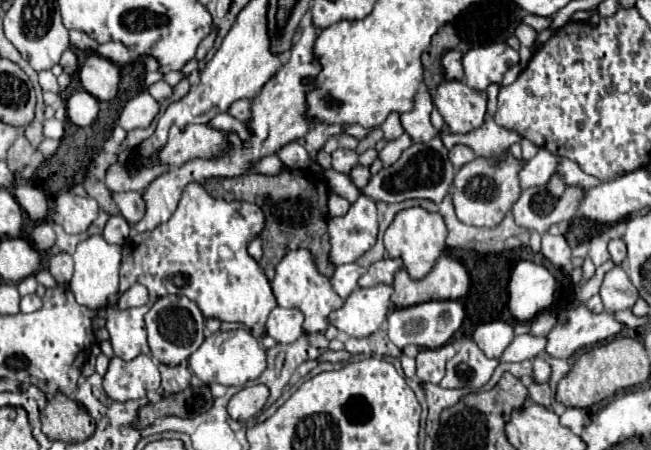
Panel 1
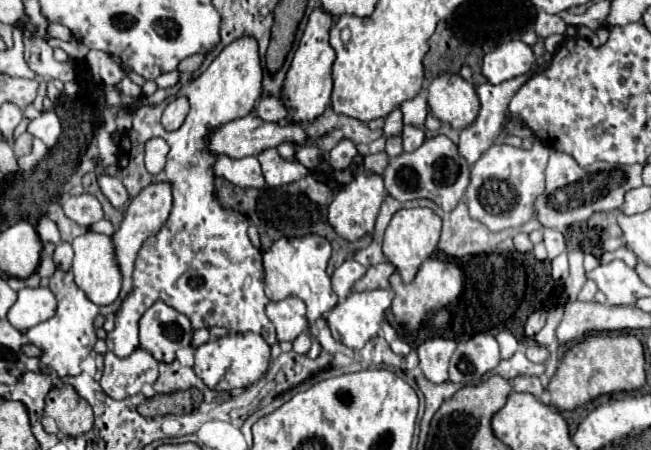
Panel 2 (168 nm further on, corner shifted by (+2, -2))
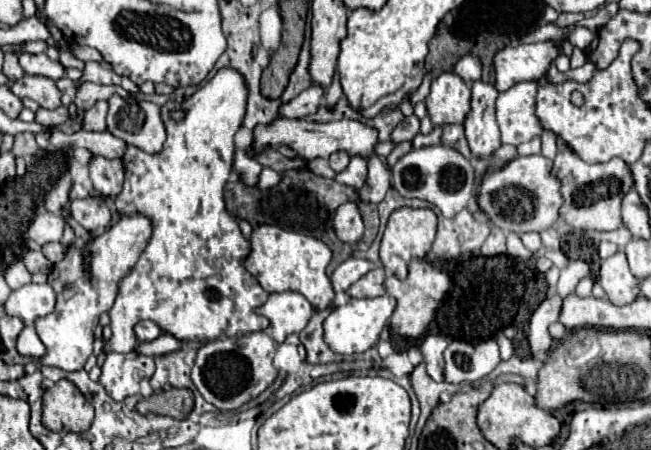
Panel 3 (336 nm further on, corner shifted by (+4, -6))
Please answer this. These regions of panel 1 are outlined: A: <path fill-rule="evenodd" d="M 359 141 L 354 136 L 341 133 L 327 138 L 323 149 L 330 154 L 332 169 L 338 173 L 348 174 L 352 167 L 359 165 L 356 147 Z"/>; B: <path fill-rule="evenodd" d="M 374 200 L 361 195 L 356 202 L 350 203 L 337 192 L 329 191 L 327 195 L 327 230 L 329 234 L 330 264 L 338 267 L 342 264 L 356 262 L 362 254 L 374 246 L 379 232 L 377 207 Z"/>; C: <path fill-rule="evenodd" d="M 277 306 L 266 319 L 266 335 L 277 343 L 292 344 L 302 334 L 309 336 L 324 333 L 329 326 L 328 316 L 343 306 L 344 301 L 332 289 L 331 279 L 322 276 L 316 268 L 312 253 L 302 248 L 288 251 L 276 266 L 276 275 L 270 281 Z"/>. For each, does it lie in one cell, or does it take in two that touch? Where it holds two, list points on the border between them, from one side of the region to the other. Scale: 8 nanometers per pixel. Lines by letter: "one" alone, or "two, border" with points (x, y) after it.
A: two, border (355, 151), (346, 147), (338, 147), (331, 155)
B: two, border (351, 203), (345, 214), (327, 219)
C: two, border (277, 305), (297, 309), (303, 316), (302, 328), (305, 332)

